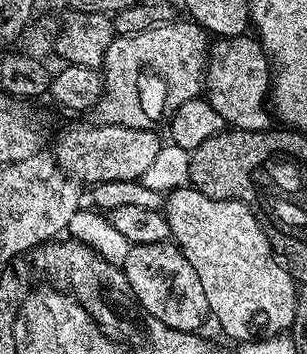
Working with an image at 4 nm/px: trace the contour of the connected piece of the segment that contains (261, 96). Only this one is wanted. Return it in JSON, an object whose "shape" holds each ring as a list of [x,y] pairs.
{"shape":[[[254,36],[219,39],[210,46],[205,78],[205,100],[230,128],[241,131],[265,131],[272,128],[270,92],[271,65],[267,62],[267,52]]]}

